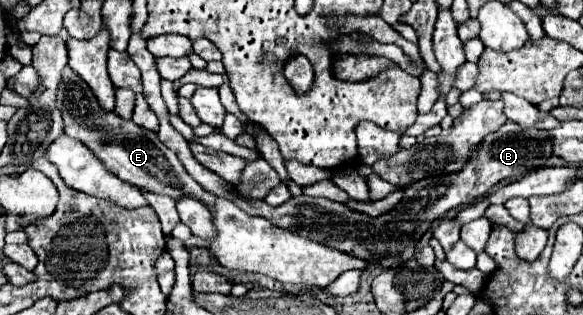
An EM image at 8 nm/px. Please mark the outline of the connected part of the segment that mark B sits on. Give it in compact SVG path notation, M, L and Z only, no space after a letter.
M133 34L127 54L131 56L131 60L137 64L137 68L141 70L143 76L143 96L147 100L147 104L151 106L151 110L159 116L161 120L161 128L159 128L159 140L177 154L177 158L183 162L183 166L187 168L187 172L199 182L203 184L205 190L231 200L233 204L237 204L239 208L243 208L245 212L249 212L251 216L263 216L267 220L271 220L273 224L287 228L303 238L315 240L315 242L323 242L327 246L335 246L337 250L343 250L347 254L353 254L357 258L367 260L369 264L377 262L383 264L385 268L391 266L399 266L403 262L407 262L413 254L415 254L415 244L419 242L419 238L429 230L429 226L443 218L449 210L461 206L461 204L475 204L479 200L483 200L487 196L487 192L491 190L491 186L495 186L497 182L509 178L521 178L523 174L531 172L533 168L543 166L551 156L553 156L553 144L551 144L551 136L547 134L547 130L539 130L539 128L521 128L515 122L507 122L503 124L497 132L489 134L479 148L475 150L475 154L471 154L471 162L467 162L467 166L459 172L459 174L445 174L445 176L429 176L423 178L419 182L413 182L411 186L403 188L405 198L397 204L397 208L393 208L391 212L379 216L379 218L367 218L365 214L355 214L355 210L347 210L345 204L339 202L331 202L327 198L311 198L311 196L293 196L289 198L285 204L281 206L269 206L265 200L251 200L241 196L239 192L235 192L233 186L229 186L227 182L223 182L220 178L207 170L205 166L201 166L189 148L189 142L167 122L167 106L163 106L163 98L161 98L161 78L157 74L157 66L155 66L155 56L147 50L147 40L143 40L141 34Z

